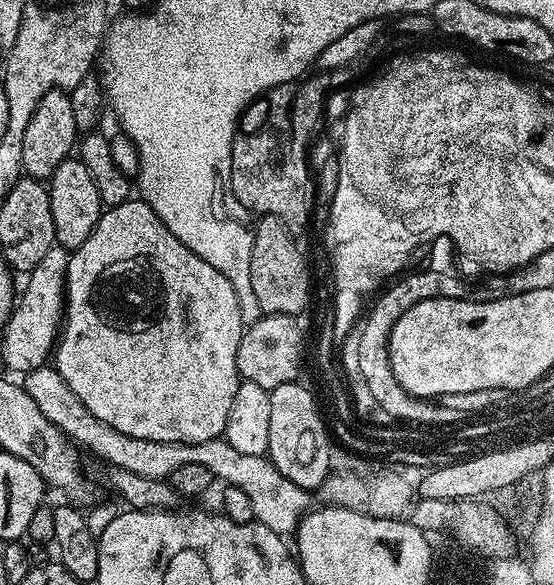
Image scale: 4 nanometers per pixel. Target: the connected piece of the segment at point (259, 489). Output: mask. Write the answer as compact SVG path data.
M55 366L36 367L23 376L24 392L38 405L38 409L46 416L46 421L54 421L58 429L67 435L77 448L90 451L101 459L101 464L121 466L127 472L141 477L169 480L175 470L184 465L197 464L210 469L210 473L221 484L237 487L250 497L250 509L255 522L266 525L266 529L274 529L274 533L288 537L296 530L300 520L309 510L309 492L303 491L292 481L286 481L278 469L274 469L272 460L263 455L238 453L234 445L227 443L222 437L202 441L201 443L171 443L170 441L146 441L142 437L130 437L114 429L114 425L106 425L106 421L98 421L82 401L78 401L74 389L62 381Z

